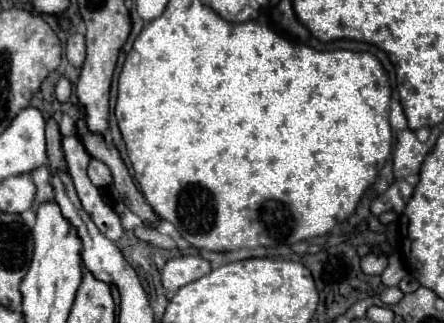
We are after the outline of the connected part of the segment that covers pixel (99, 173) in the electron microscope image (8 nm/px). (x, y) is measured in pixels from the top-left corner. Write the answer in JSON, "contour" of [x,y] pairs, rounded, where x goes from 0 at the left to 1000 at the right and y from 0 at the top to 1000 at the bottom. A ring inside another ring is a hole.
{"contour":[[[203,492],[203,511],[198,511],[198,548],[203,548],[203,560],[207,560],[216,579],[225,579],[225,585],[252,573],[248,523],[243,523],[230,498],[221,498],[221,492]]]}

